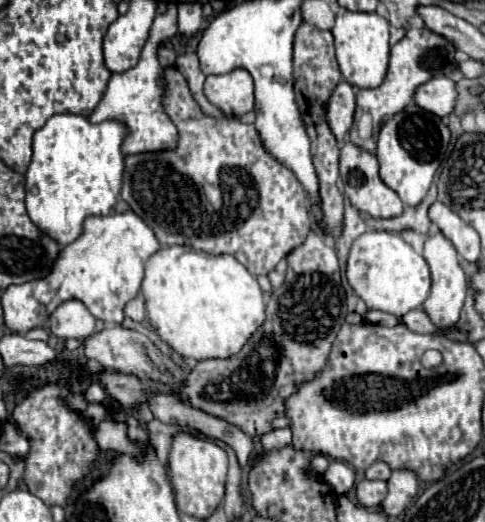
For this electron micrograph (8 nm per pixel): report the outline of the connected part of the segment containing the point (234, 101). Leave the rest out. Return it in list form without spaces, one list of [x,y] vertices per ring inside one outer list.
[[[239,68],[205,80],[207,100],[227,116],[243,116],[253,110],[253,78]]]

